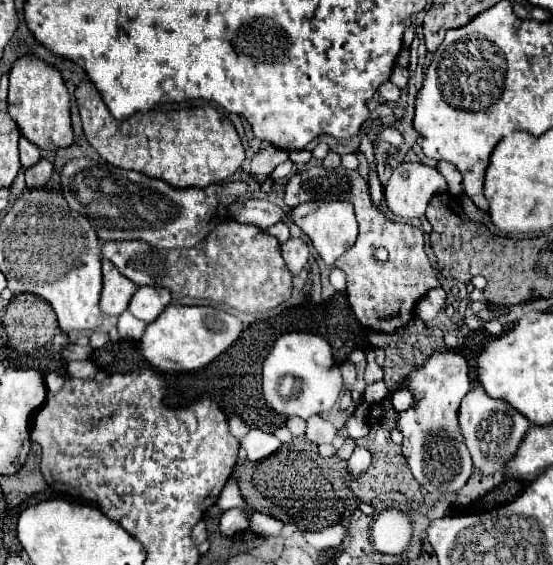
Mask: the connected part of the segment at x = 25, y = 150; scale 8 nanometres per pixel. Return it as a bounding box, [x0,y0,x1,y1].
[19,134,41,168]

